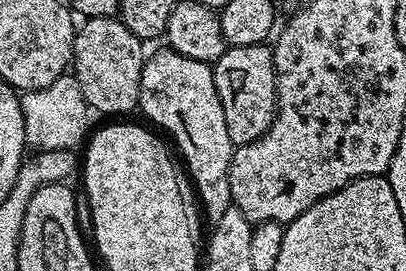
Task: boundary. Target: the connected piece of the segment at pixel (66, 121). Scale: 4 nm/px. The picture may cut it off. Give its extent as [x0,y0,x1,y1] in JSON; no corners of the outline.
[19,73,90,151]

